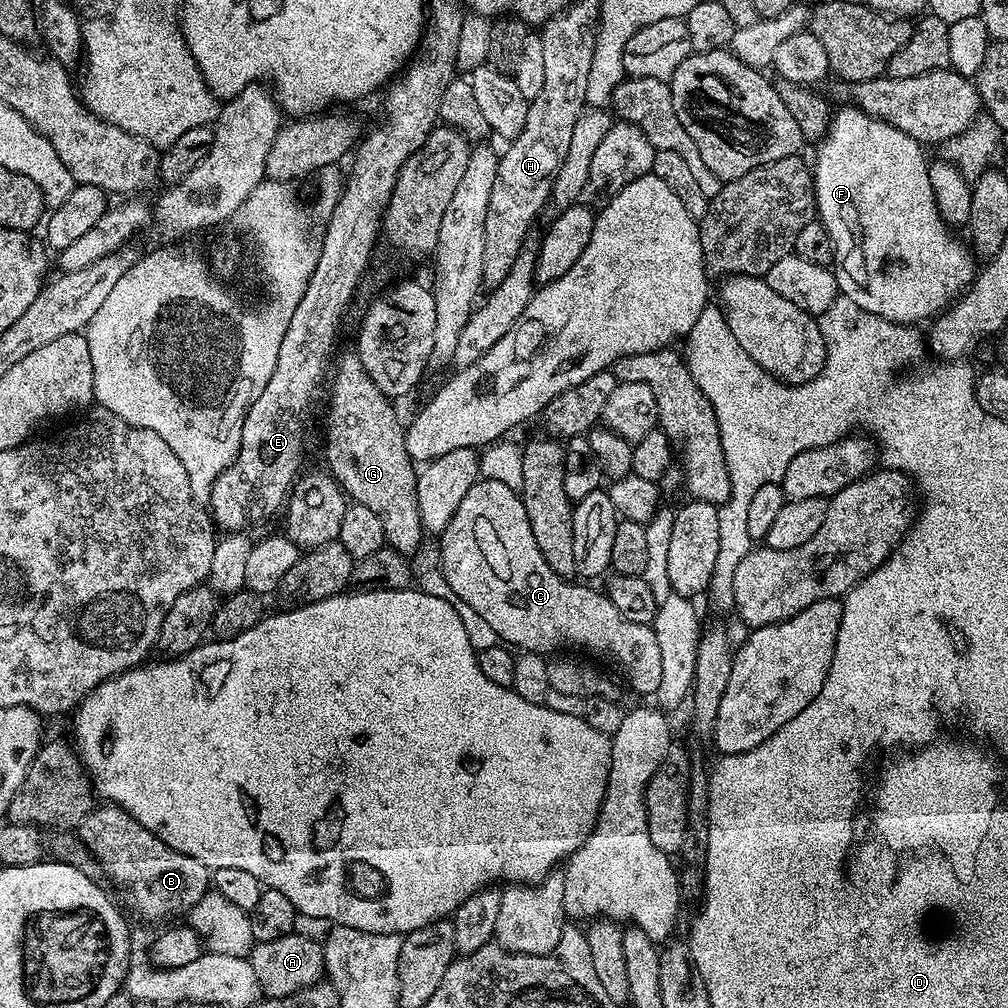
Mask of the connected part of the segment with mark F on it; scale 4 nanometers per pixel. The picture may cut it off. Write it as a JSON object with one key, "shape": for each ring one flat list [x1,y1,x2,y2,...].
{"shape":[[847,106,848,108,836,108,832,123,829,127,828,133,824,136,824,139,819,141,815,145,816,148,816,164,811,165,812,170,812,179,816,181,816,216,818,217,821,224,824,225,824,229,826,230,826,234,830,234,830,238,832,239,832,258,834,261,834,275,836,278,836,286,840,296,845,296,846,298,850,298,850,302,854,302,858,306,862,306,862,310,866,310,870,314,874,314,875,316,881,316,882,318,886,318,890,322,894,322,895,324,906,324,911,325,913,322,920,322,916,320,925,320,925,322,931,321,933,318,941,315,967,289,968,285,972,283,976,278,976,273,978,271,978,260,974,255,973,249,969,247,967,243,964,244,960,240,955,240,952,237,953,229,949,227,949,225,945,224,944,219,942,218,942,214,938,210,938,206,936,205,936,199,934,198,934,194,932,193,932,187,930,186,930,174,928,173,928,165,929,161,927,159,924,160,924,152,925,149,922,147,920,143,918,143,914,138,910,138,910,134,902,134,902,130,898,130,894,126,890,126,885,120,878,120,875,116,867,116,866,113,858,107,855,106]]}

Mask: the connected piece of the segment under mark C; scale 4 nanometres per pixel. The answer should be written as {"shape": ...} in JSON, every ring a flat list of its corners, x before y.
{"shape":[[483,478,477,480,474,486,470,486,470,490,466,490,466,498,458,502,458,510,454,510,449,524,439,534,438,541,438,568,443,572,446,582,450,582,450,590,454,590,454,594,458,594,458,598,462,598,462,602,466,602,466,606,470,606,470,610,478,614,478,618,484,619,505,645,516,650,541,654,556,654,561,650,581,648,582,651,589,652,584,653,589,657,601,656,602,659,617,664,624,671,624,676,634,691,651,695,658,690,662,661,653,625,622,618,614,602,610,602,603,591,595,592,584,585,587,583,573,582,554,574,554,570,546,566,546,558,542,558,538,542,534,542,534,530,530,530,530,518,526,518,526,506,520,500,517,489,506,486,506,482]]}

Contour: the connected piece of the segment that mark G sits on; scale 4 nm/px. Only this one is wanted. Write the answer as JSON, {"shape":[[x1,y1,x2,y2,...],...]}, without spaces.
{"shape":[[359,351,335,357,332,397,328,400,327,471,344,490,349,501,378,514,387,547,409,558,420,548,426,533,419,516,416,480,418,468,406,450,406,428,391,399,366,374]]}

